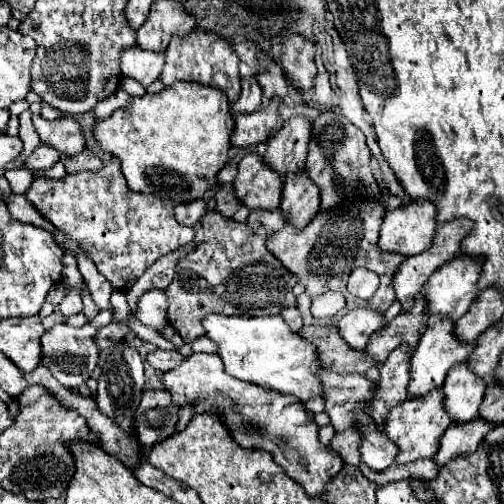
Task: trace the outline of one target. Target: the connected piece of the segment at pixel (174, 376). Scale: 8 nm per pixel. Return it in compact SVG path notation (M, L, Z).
M193 353L183 359L181 365L161 375L163 387L171 393L171 401L177 407L193 403L195 413L215 413L227 425L231 437L243 449L267 451L285 473L299 483L309 497L323 497L327 483L343 469L343 459L329 447L323 447L317 439L317 423L307 415L303 403L293 395L273 393L259 385L249 385L241 379L229 377L221 365L221 357L215 353Z

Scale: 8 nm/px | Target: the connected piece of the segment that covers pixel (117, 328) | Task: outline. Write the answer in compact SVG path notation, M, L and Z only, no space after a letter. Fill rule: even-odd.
M113 321L113 323L108 324L103 329L99 329L95 341L97 341L99 349L103 350L116 344L117 341L121 341L125 333L129 333L129 327L125 323L115 323Z

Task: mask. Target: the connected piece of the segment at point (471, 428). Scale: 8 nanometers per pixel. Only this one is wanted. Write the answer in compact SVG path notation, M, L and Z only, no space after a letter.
M473 419L469 421L469 425L451 425L439 439L439 449L433 455L433 461L443 467L451 461L451 457L455 459L475 453L485 433L489 433L489 429L493 427L495 425L485 425L481 419Z

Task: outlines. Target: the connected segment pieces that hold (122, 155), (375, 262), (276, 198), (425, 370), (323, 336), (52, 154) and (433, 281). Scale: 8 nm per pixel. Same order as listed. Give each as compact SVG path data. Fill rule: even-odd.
M173 83L159 93L133 97L125 109L97 121L93 137L103 153L121 161L127 185L135 193L149 193L173 203L201 199L215 185L217 171L227 163L233 117L227 97L213 87Z
M357 201L357 203L349 203L325 213L317 213L313 221L301 233L293 233L293 229L289 229L287 225L285 229L281 229L281 233L275 233L273 237L267 239L267 249L273 253L273 257L277 257L281 265L289 273L293 273L301 285L305 285L305 293L297 297L297 307L301 311L305 325L337 325L339 323L341 317L337 315L323 321L311 315L311 299L327 291L341 291L347 299L345 307L349 309L367 307L367 309L385 313L393 305L395 297L393 297L391 279L393 279L393 273L397 271L397 265L405 257L397 257L397 253L381 253L377 249L379 225L381 225L383 215L385 215L385 209L377 201ZM355 267L371 269L381 277L377 295L371 301L359 301L357 297L347 293L347 277Z
M247 153L237 165L237 177L233 181L233 193L247 209L273 211L281 201L281 179L257 157Z
M427 321L425 331L421 333L419 345L411 357L411 377L409 377L409 385L407 385L407 395L411 399L417 399L417 397L427 395L433 389L439 389L443 385L449 369L457 367L459 363L465 363L471 351L473 351L473 345L461 343L453 335L453 325L449 325L449 321Z
M303 327L299 335L317 347L317 363L321 369L363 375L373 367L373 361L369 361L363 351L349 349L349 345L341 341L337 327Z
M41 143L41 145L31 153L31 157L27 159L25 167L37 177L37 175L41 175L43 171L47 171L49 167L53 167L57 161L59 161L59 153L57 153L55 149L49 149L49 145L43 145L43 143Z
M455 257L437 269L425 285L425 315L439 315L453 323L461 319L477 299L477 273L477 265L473 265L473 261L461 261L461 257Z

